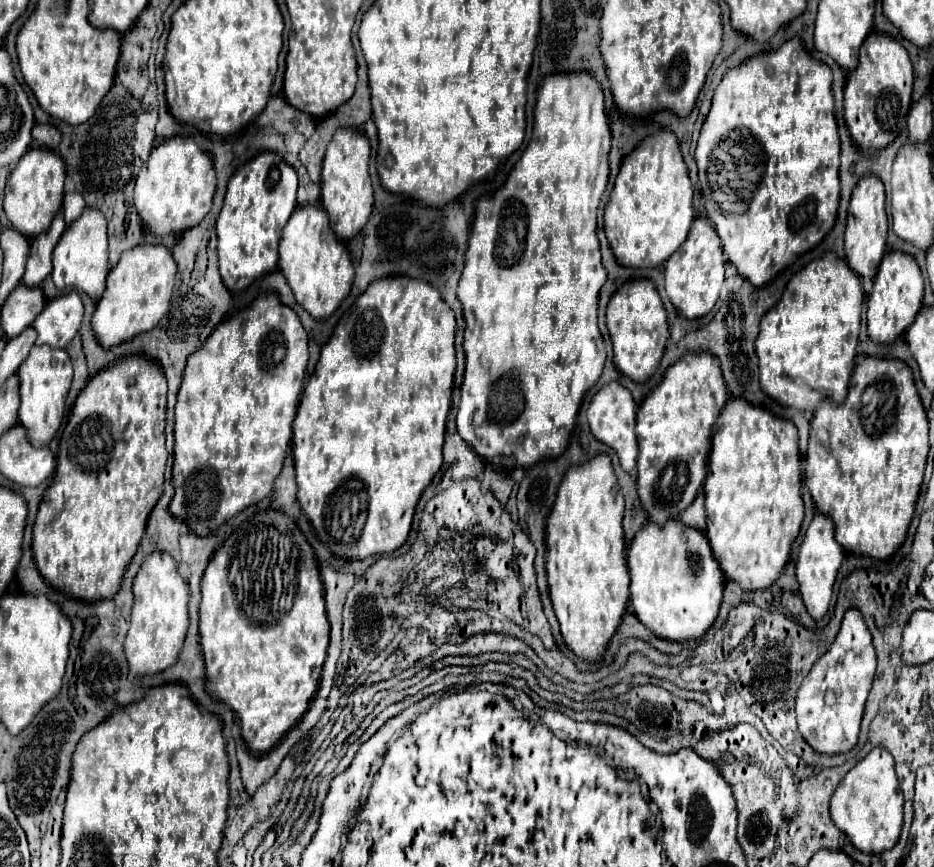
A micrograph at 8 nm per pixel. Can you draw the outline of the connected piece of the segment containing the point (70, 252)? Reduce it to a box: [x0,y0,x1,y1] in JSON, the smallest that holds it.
[52,208,110,300]

